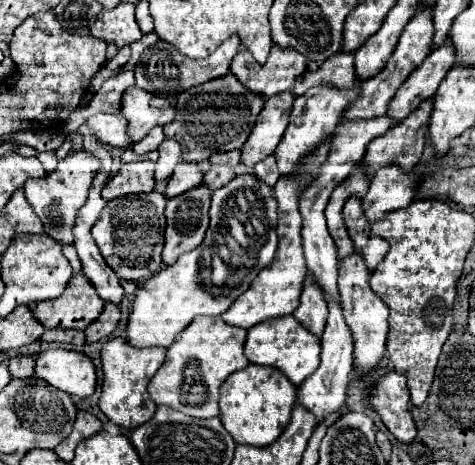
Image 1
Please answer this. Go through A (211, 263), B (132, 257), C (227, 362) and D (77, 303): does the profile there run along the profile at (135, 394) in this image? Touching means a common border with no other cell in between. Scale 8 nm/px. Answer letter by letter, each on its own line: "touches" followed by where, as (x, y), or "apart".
A: touches (143, 347)
B: apart
C: touches (153, 376)
D: apart

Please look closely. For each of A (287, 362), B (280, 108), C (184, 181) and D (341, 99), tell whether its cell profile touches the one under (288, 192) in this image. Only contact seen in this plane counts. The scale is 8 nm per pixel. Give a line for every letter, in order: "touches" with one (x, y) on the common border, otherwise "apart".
A: touches (267, 320)
B: apart
C: apart
D: touches (290, 175)

